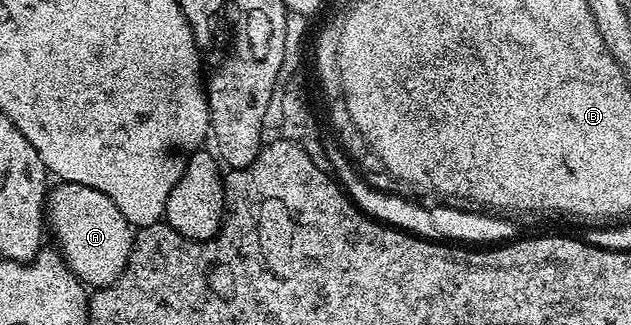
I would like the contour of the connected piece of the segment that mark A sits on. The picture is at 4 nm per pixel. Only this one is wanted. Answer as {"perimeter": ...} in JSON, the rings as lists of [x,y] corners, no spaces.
{"perimeter":[[[59,182],[50,187],[45,203],[45,222],[49,227],[50,237],[51,234],[55,237],[54,245],[66,260],[67,267],[76,274],[84,286],[88,288],[108,286],[120,278],[131,255],[134,231],[130,222],[125,220],[125,216],[121,215],[121,210],[109,196],[85,184]]]}

